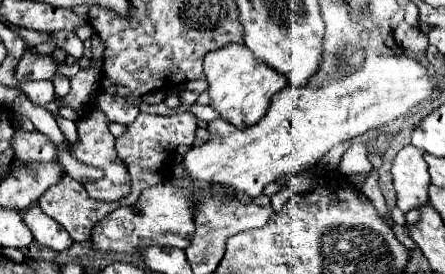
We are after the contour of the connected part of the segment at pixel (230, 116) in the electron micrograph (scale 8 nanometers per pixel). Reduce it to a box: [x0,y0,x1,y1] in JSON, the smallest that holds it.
[203,45,287,129]

